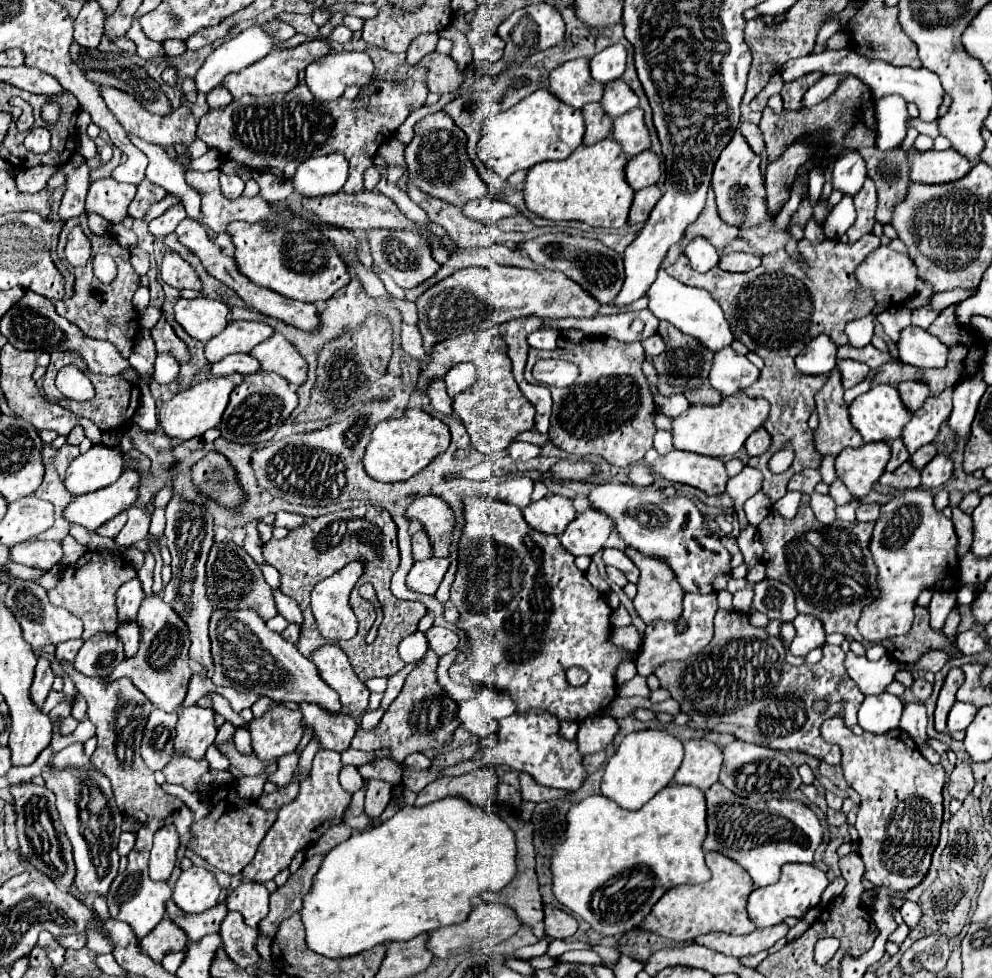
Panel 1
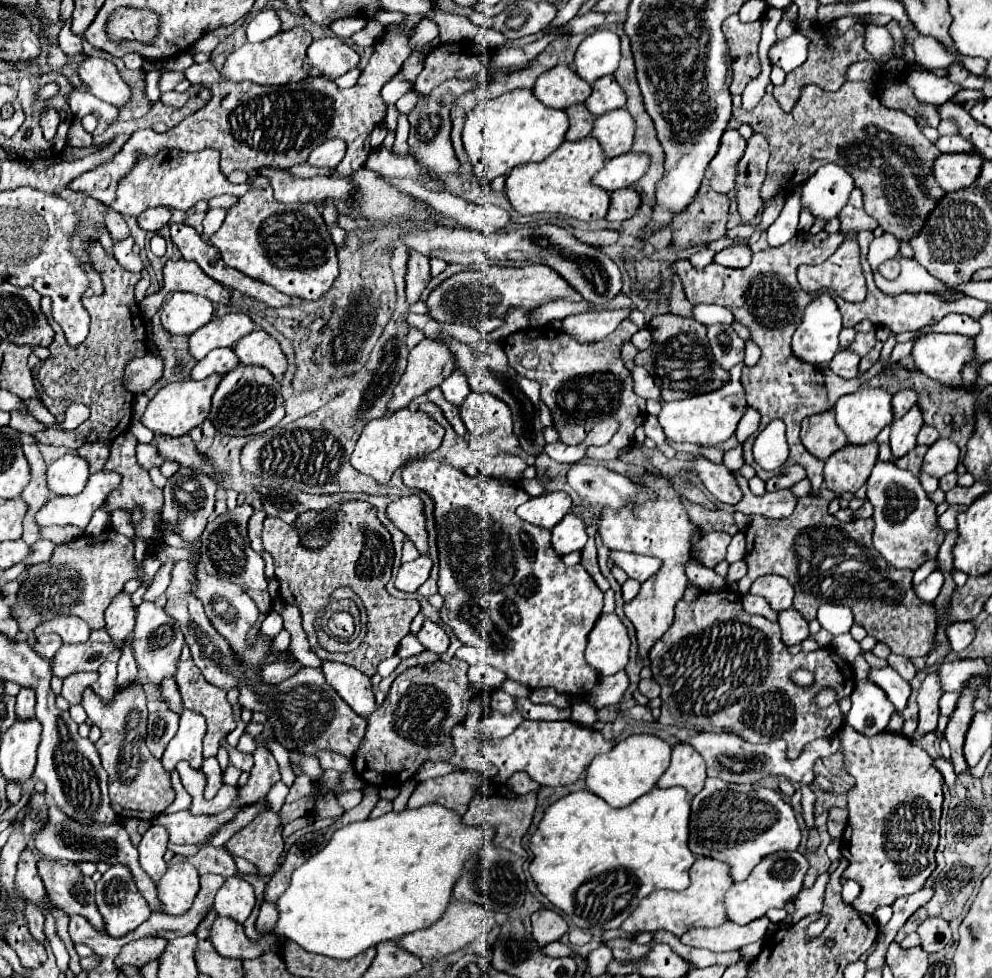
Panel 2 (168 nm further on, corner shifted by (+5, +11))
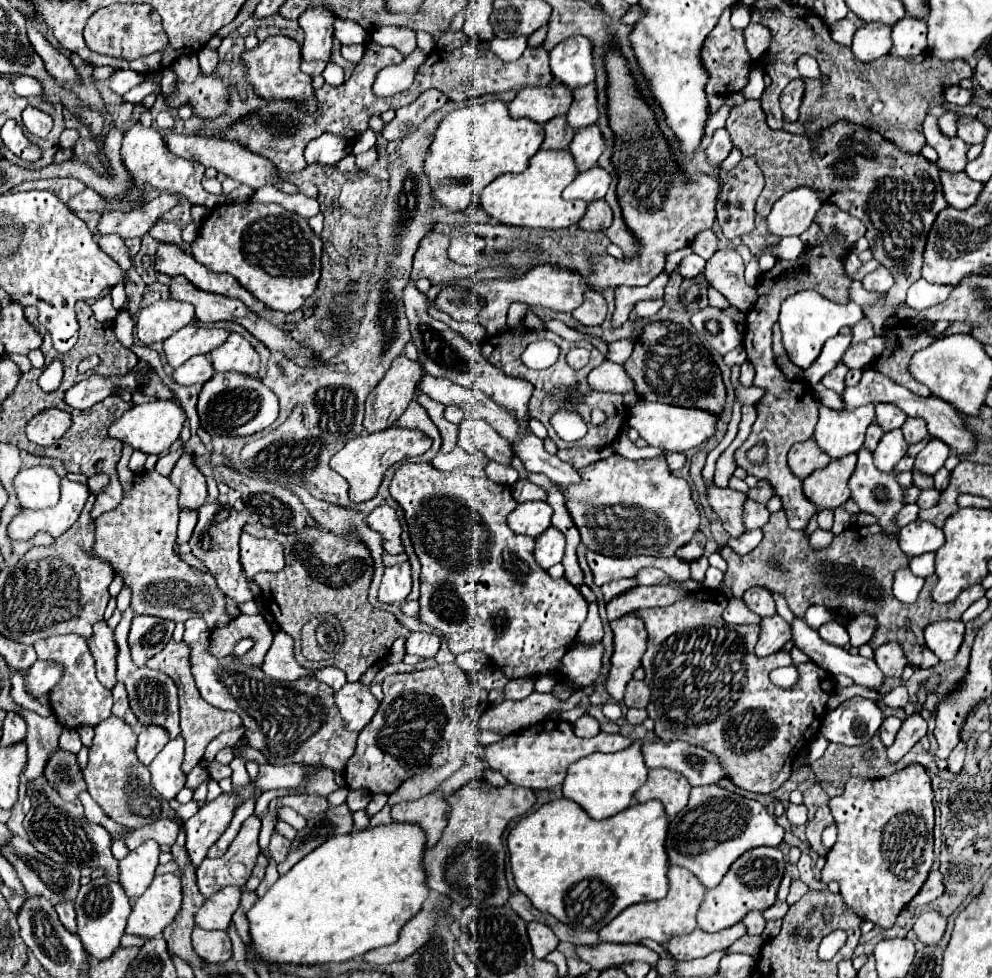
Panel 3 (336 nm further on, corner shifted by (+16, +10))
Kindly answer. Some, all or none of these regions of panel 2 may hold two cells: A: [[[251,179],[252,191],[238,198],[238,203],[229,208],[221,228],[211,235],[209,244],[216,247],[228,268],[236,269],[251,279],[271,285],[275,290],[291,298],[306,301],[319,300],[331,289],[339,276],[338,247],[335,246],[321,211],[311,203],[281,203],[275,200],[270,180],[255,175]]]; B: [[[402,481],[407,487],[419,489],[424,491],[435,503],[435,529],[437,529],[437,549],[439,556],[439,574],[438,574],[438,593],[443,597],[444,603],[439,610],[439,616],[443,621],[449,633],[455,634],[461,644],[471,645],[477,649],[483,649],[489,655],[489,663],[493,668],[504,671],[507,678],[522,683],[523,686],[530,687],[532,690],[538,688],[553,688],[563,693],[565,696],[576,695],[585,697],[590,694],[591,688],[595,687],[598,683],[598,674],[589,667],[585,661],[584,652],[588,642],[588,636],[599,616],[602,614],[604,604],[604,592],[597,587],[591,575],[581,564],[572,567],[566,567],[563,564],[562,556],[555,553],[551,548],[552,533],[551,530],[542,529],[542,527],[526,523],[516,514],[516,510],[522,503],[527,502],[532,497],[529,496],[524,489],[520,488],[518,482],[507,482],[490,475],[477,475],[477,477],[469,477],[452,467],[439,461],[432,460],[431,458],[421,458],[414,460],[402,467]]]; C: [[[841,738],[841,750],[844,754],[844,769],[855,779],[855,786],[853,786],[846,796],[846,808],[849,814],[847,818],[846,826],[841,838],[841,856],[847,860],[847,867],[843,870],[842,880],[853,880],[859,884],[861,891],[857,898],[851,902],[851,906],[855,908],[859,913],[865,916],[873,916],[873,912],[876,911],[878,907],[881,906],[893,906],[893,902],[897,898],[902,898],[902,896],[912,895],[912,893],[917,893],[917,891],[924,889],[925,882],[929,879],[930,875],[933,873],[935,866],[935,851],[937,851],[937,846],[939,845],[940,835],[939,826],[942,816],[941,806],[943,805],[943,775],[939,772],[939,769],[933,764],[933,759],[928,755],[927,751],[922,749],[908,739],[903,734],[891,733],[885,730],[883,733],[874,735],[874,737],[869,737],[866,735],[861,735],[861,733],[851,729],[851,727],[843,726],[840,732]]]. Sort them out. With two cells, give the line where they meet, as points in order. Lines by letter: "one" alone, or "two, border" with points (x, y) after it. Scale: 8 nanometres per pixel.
A: one
B: one
C: one

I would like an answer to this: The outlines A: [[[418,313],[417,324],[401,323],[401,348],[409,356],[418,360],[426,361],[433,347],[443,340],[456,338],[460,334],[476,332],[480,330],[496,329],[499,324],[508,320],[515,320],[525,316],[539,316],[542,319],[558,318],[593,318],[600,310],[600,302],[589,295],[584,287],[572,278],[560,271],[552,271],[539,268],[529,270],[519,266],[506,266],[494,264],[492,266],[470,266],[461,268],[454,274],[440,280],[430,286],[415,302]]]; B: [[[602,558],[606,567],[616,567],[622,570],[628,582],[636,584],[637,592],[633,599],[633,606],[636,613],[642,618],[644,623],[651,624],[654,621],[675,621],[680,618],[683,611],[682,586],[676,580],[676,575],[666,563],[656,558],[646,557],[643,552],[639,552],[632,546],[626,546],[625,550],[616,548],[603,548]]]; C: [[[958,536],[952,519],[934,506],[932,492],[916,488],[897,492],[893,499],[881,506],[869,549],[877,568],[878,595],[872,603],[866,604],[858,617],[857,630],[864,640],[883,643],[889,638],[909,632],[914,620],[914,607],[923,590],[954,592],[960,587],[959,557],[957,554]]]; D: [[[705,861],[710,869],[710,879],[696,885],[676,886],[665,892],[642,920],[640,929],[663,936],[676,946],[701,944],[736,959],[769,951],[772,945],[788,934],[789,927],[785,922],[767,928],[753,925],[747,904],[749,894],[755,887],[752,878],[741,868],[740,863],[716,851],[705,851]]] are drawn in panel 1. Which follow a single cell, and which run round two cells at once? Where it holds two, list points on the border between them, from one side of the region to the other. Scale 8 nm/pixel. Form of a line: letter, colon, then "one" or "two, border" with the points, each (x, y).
A: two, border (417, 324), (423, 348), (428, 354)
B: two, border (622, 551), (639, 572), (636, 583)
C: one
D: two, border (757, 929), (743, 934), (711, 931), (698, 936), (694, 940), (695, 942)

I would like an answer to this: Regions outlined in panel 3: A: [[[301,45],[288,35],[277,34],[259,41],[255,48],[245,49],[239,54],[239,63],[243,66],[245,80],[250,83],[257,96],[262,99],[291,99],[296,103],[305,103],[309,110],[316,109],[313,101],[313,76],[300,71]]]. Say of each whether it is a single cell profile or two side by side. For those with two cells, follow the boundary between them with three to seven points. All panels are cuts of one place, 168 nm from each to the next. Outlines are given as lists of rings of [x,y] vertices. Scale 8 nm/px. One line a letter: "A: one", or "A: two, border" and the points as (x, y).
A: one

